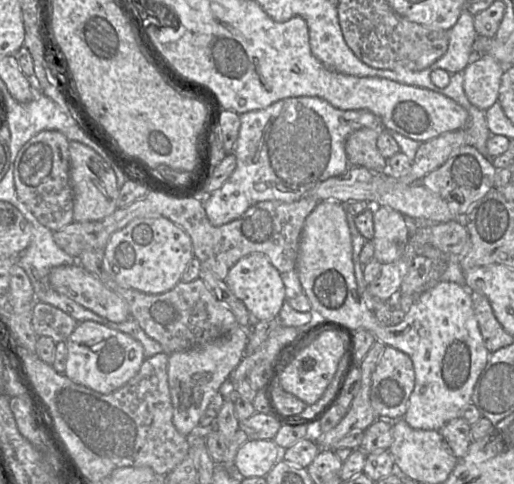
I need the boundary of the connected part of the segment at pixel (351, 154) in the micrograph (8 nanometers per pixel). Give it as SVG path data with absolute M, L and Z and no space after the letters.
M361 128L352 132L345 141L345 150L350 166L363 167L374 173L386 172L387 159L377 148L381 130Z

